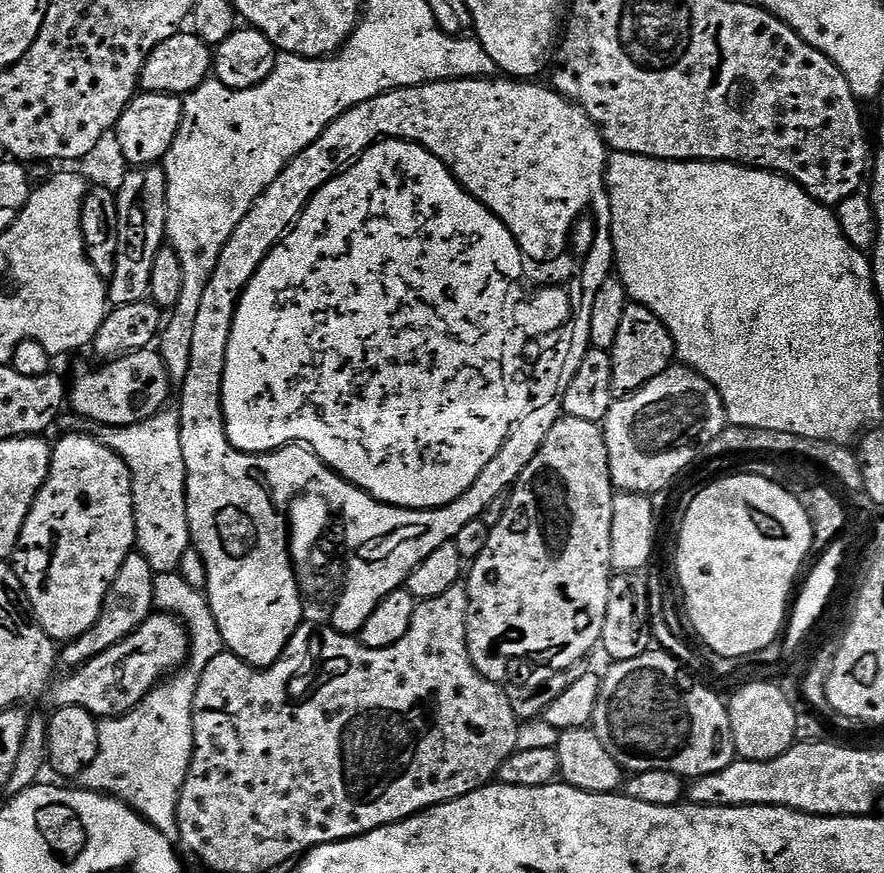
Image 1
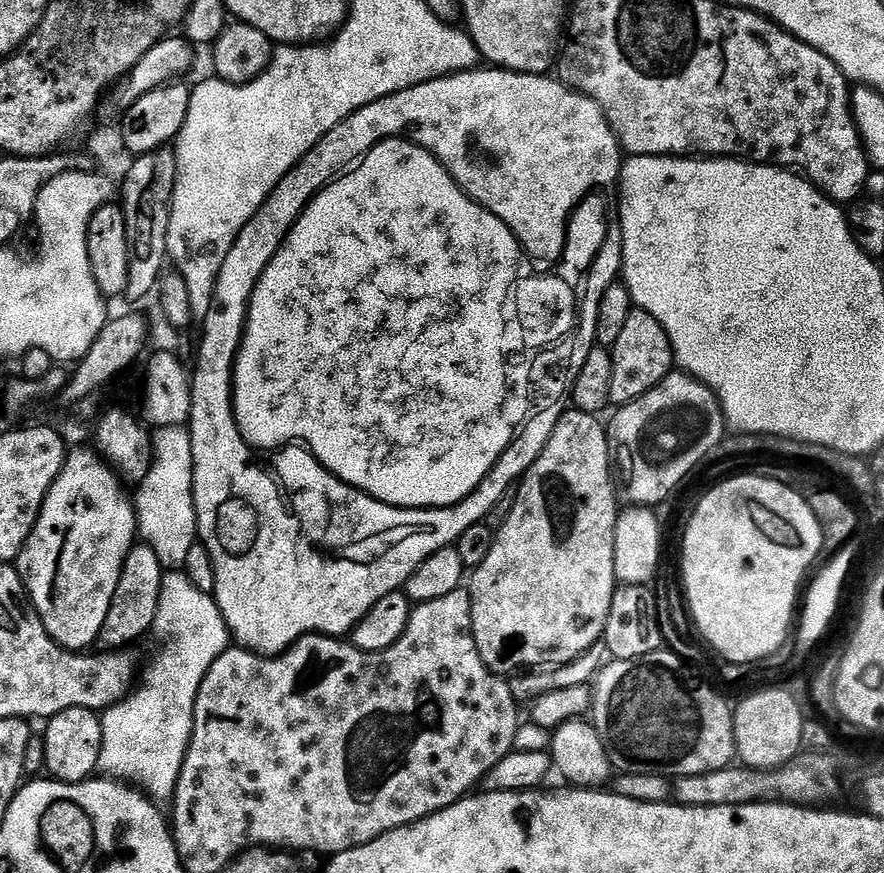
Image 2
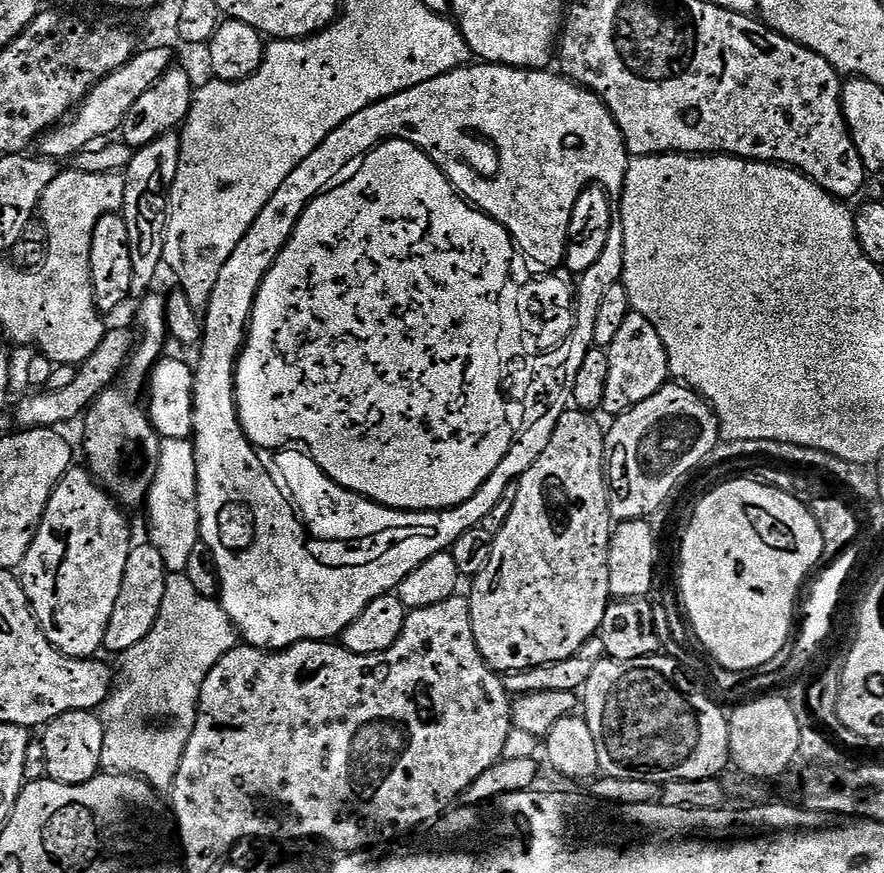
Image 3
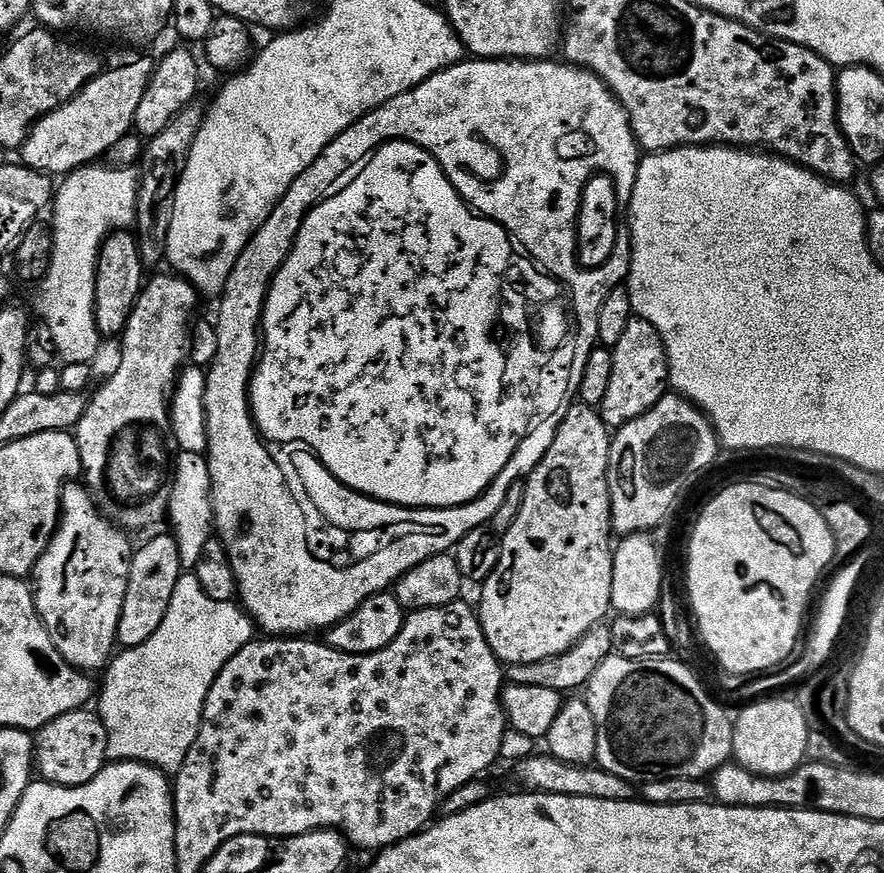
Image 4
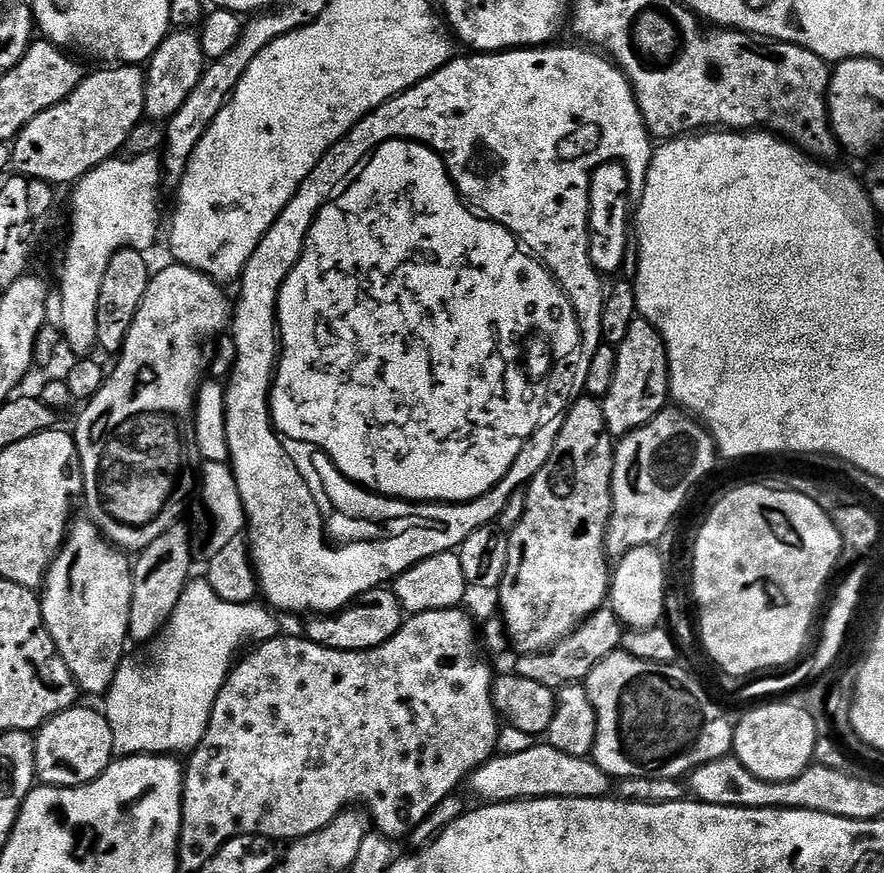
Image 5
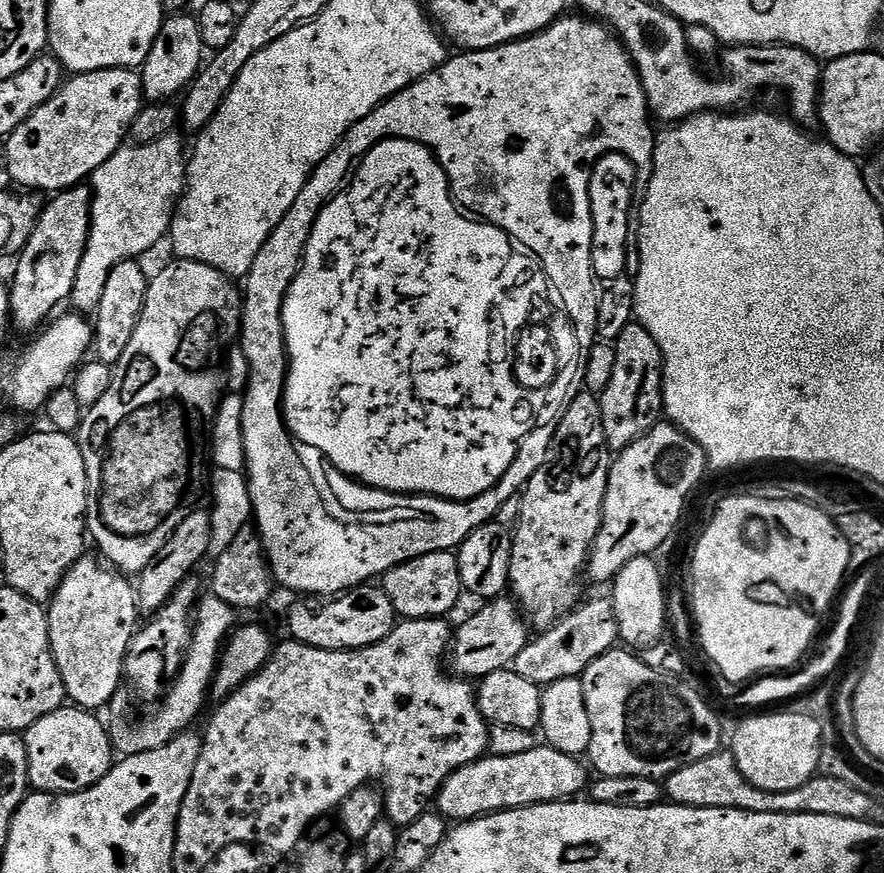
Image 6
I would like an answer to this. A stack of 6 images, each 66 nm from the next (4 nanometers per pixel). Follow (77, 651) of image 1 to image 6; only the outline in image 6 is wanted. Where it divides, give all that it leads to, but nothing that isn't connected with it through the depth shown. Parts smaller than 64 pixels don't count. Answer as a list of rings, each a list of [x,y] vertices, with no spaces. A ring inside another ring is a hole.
[[[193,510],[188,517],[170,534],[168,541],[158,554],[154,554],[152,561],[138,574],[134,587],[136,602],[141,613],[155,614],[178,590],[183,580],[189,579],[196,568],[196,563],[212,548],[212,522],[213,517],[207,511]]]

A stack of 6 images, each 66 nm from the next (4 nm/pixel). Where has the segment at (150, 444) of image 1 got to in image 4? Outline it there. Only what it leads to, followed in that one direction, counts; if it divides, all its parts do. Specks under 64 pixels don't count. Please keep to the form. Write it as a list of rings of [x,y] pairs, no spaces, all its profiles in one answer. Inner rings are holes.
[[[193,452],[179,453],[174,464],[174,479],[170,484],[166,520],[167,523],[172,523],[170,532],[178,542],[181,569],[196,569],[198,558],[202,558],[202,550],[206,550],[206,542],[213,539],[214,536],[212,479],[210,478],[207,459],[204,456],[199,456]]]

